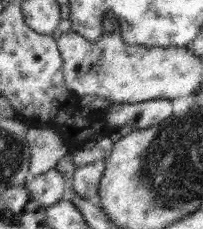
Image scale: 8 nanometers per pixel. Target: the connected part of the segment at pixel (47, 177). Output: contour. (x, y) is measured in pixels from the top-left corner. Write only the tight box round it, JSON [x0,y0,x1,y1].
[24,169,65,208]

